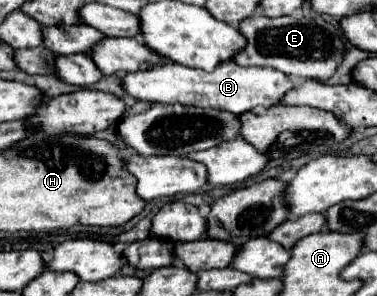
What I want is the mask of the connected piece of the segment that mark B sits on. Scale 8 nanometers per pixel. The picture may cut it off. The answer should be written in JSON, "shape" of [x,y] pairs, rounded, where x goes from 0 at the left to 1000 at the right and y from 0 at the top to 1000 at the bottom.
{"shape":[[[464,209],[406,223],[390,236],[321,250],[326,297],[363,338],[379,345],[427,345],[427,351],[485,351],[485,358],[528,358],[528,365],[581,365],[623,385],[645,385],[676,358],[735,358],[745,351],[756,311],[767,311],[782,284],[767,257],[729,230],[645,230],[623,209],[592,209],[565,243],[544,243],[528,230],[496,230]]]}

